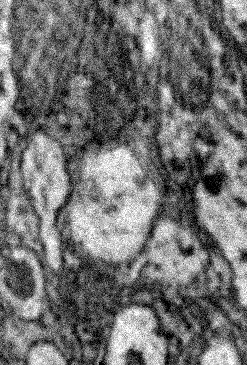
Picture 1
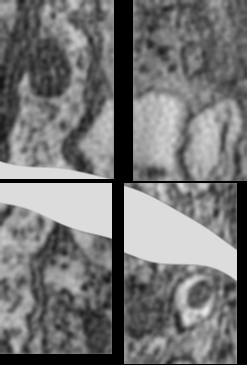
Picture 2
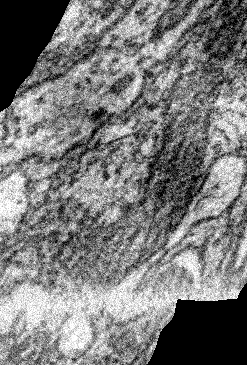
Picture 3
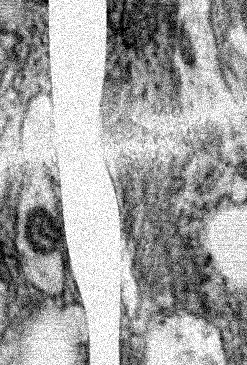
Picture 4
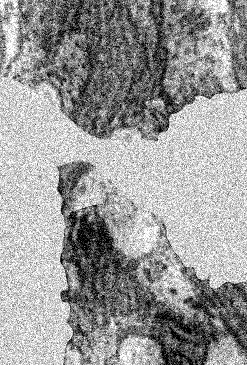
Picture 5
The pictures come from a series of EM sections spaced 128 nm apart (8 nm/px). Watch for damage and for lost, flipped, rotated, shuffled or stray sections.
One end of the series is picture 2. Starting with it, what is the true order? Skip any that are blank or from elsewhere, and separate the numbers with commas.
2, 1, 5, 3, 4

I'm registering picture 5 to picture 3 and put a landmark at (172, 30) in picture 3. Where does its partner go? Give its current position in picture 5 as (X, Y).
(179, 8)

